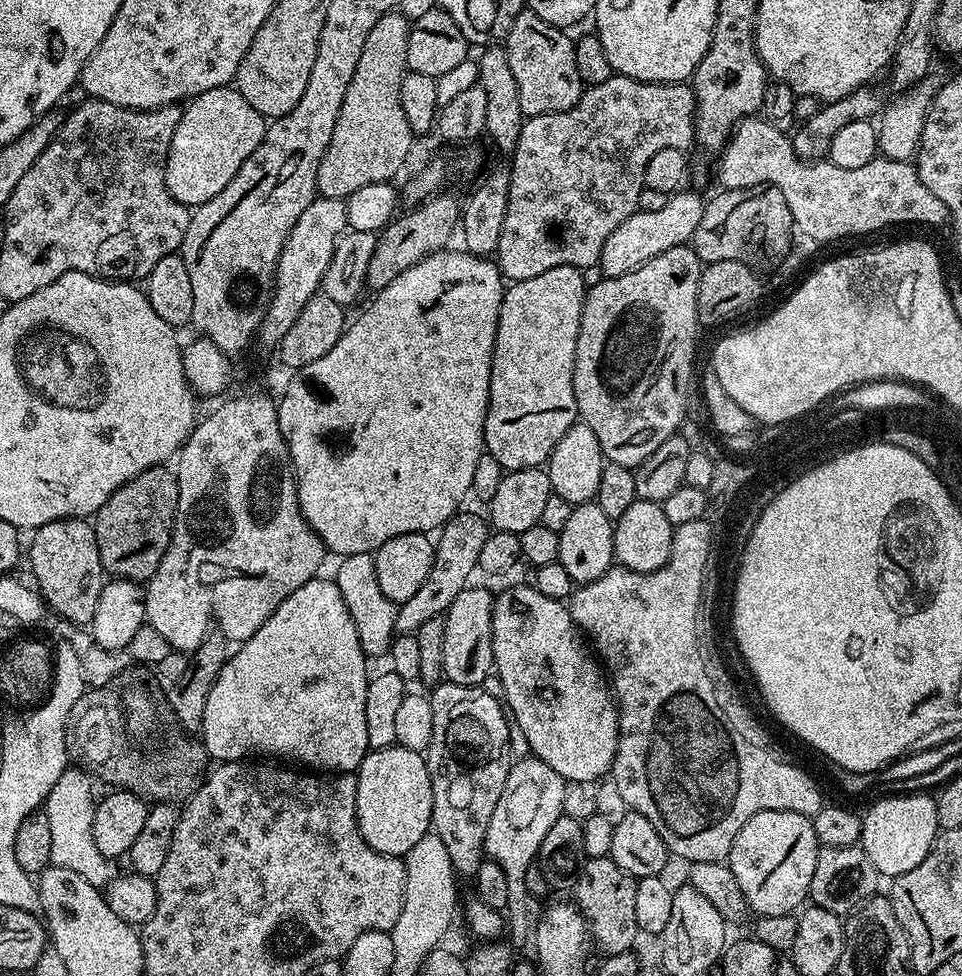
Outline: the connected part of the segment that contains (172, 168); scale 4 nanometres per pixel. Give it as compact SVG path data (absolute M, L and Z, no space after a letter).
M225 86L206 90L206 94L192 97L183 105L178 126L174 126L174 138L170 138L166 162L166 186L170 194L178 202L189 206L205 204L210 202L210 198L222 194L222 190L230 186L234 174L242 170L242 162L246 162L246 158L250 158L250 154L258 150L265 127L265 117L260 116L258 110L254 110L254 106L250 106L250 102L246 102L246 98L242 98L242 94L236 91L235 87Z

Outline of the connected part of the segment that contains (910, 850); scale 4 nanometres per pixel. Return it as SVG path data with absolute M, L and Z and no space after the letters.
M928 794L885 796L875 802L877 804L868 813L863 813L859 847L863 848L866 858L870 858L881 877L895 878L906 874L906 870L914 870L914 866L932 851L941 831L936 802Z

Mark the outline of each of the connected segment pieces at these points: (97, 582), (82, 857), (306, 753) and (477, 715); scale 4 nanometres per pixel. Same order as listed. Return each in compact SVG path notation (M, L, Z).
M84 518L55 520L35 529L31 536L32 545L26 548L26 564L28 560L44 604L51 611L53 608L59 619L81 626L91 625L106 583L95 527Z
M69 766L54 782L54 790L44 799L43 811L50 818L50 858L58 868L74 870L81 878L86 878L95 888L107 889L108 883L114 879L113 861L98 850L94 843L94 810L98 800L92 797L93 777L87 772Z
M317 578L298 586L298 590L262 622L259 630L237 648L240 649L237 652L235 649L222 666L206 700L202 743L209 757L216 762L227 762L281 756L284 759L281 761L320 774L355 773L370 751L366 738L369 661L335 579Z
M441 682L430 692L433 734L426 751L426 759L434 798L431 831L436 832L438 838L442 838L442 846L446 846L446 854L450 854L452 869L460 878L464 876L475 878L478 874L478 866L486 859L484 850L486 826L490 826L494 806L498 806L498 798L502 798L506 778L514 763L511 748L513 729L510 727L509 713L505 705L497 697L496 701L486 689L487 687L484 686L471 688Z

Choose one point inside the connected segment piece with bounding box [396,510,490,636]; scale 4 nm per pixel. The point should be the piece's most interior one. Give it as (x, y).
(461, 538)

